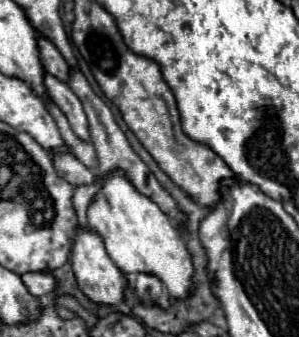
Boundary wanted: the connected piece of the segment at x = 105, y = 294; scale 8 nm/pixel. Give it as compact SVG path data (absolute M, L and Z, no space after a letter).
M79 231L75 237L75 245L71 251L71 265L73 265L73 273L77 279L79 289L93 301L99 305L117 305L125 301L125 275L115 267L115 263L109 259L103 241L99 235L91 233L91 231Z

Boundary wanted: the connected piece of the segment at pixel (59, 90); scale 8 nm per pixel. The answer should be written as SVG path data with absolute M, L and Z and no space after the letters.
M45 75L45 87L47 93L51 97L51 101L65 113L65 117L69 119L69 125L73 129L73 133L81 139L81 141L91 141L89 135L89 125L87 125L87 117L83 111L83 105L79 101L79 97L71 91L71 87L67 83L61 83L57 79L53 79L53 75Z

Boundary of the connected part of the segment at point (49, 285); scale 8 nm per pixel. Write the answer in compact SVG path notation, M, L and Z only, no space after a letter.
M29 273L29 275L23 275L21 279L27 285L27 289L37 297L51 295L59 285L59 281L53 273Z

